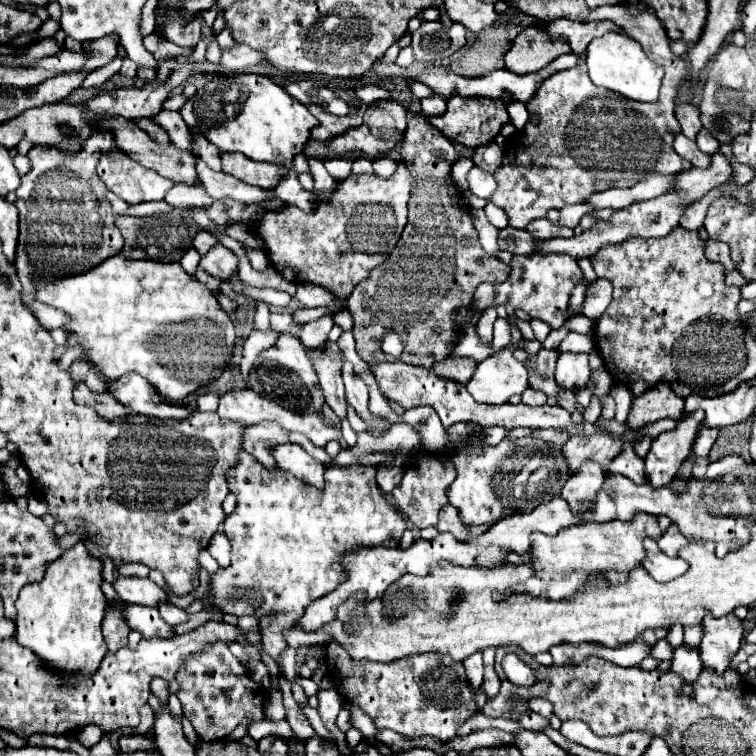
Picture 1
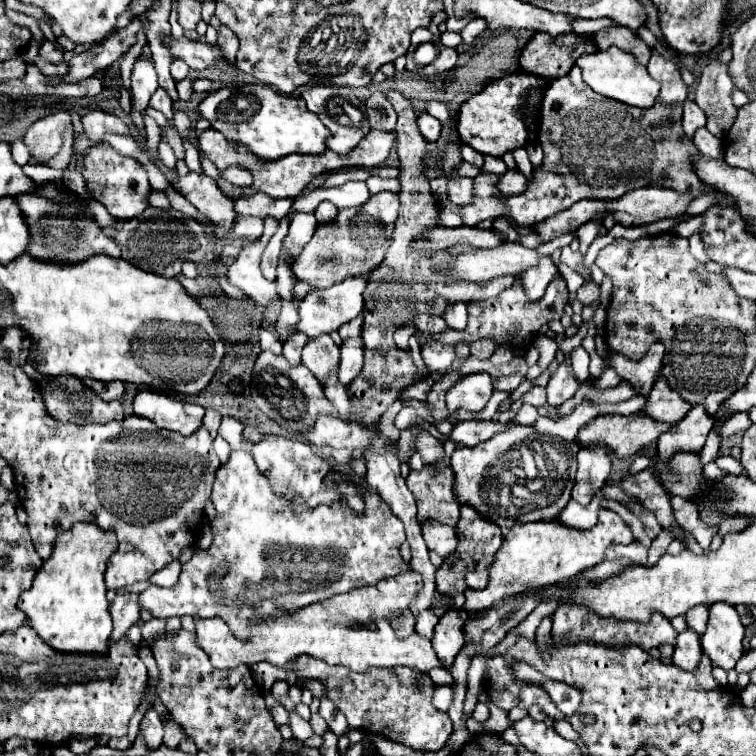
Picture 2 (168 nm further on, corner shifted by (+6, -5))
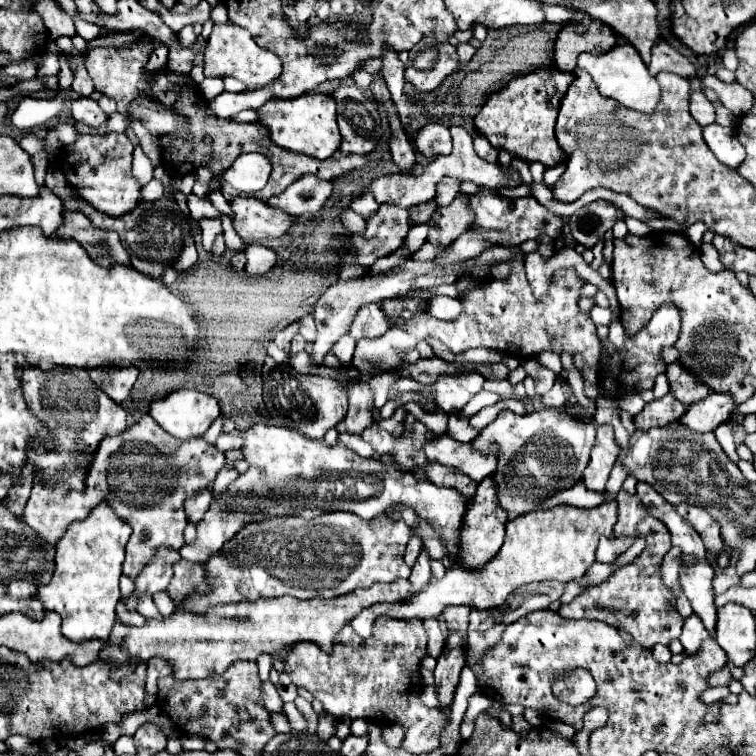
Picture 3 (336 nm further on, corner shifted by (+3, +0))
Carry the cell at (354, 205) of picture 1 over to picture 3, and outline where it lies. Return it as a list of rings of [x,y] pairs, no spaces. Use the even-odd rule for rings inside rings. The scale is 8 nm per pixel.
[[[381,205],[379,211],[367,221],[367,233],[351,237],[351,251],[357,249],[357,263],[373,265],[379,257],[395,253],[403,245],[411,229],[407,209],[397,205]]]

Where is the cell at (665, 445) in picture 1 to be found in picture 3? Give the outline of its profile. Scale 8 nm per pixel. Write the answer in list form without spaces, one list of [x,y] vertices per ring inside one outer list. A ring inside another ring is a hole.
[[[711,393],[697,401],[681,417],[681,423],[697,433],[715,431],[721,423],[727,423],[737,413],[737,403],[729,393]]]

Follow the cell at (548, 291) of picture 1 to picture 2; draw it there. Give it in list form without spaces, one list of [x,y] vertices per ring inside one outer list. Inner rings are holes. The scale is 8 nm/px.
[[[561,275],[548,285],[544,298],[540,298],[538,304],[530,304],[530,300],[524,294],[524,286],[510,286],[496,298],[490,298],[484,302],[470,302],[466,330],[464,332],[446,330],[436,340],[446,342],[446,344],[456,344],[460,340],[476,342],[480,338],[494,338],[498,344],[506,344],[510,348],[526,348],[532,342],[532,336],[548,320],[560,320],[566,302],[568,302],[568,290],[566,290],[566,281]]]

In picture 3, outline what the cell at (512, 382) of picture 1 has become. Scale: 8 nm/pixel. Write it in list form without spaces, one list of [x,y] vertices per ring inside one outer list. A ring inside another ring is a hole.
[[[455,373],[451,377],[439,377],[431,391],[435,395],[437,407],[451,413],[453,409],[461,409],[467,401],[483,389],[485,377],[479,373]]]

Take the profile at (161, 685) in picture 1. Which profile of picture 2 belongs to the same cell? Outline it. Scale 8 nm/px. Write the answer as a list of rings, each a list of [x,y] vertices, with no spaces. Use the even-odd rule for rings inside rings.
[[[150,708],[142,722],[140,722],[140,730],[144,734],[144,740],[148,744],[148,748],[158,748],[162,744],[162,736],[164,736],[164,726],[162,726],[162,720],[160,716],[156,714],[154,708]]]

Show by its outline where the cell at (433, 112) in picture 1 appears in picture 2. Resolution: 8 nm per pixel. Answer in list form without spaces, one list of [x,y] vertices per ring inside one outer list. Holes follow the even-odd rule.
[[[422,112],[422,114],[418,116],[418,128],[420,128],[422,136],[424,136],[428,142],[436,142],[438,136],[440,136],[440,128],[442,128],[442,126],[440,126],[440,122],[438,122],[434,116]]]

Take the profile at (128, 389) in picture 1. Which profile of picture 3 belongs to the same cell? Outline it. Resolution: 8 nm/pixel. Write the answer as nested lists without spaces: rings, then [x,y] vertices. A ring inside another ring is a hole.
[[[175,391],[151,403],[149,415],[173,437],[201,437],[221,415],[217,399],[203,391]]]

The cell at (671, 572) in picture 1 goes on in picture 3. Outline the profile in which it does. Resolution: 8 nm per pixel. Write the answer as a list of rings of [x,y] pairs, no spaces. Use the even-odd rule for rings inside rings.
[[[601,537],[595,557],[597,557],[599,563],[613,563],[613,561],[615,561],[621,553],[625,553],[631,545],[633,545],[633,539],[631,539],[631,537],[621,537],[621,539]]]

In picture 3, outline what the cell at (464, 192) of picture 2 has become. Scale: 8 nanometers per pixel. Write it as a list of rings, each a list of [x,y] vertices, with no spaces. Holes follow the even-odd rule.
[[[443,177],[443,181],[439,181],[439,185],[437,185],[435,203],[437,203],[439,207],[449,205],[449,203],[457,197],[457,193],[459,193],[459,185],[461,185],[461,181],[459,181],[459,179],[453,179],[453,177]]]

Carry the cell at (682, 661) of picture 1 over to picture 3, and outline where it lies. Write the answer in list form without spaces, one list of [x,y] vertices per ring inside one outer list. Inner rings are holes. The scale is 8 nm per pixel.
[[[693,613],[689,619],[685,619],[685,623],[683,623],[683,633],[681,633],[679,641],[683,643],[687,655],[697,653],[701,641],[707,639],[707,637],[709,637],[709,633],[707,633],[707,629],[703,627],[703,623],[699,621],[699,617],[697,617],[695,613]]]

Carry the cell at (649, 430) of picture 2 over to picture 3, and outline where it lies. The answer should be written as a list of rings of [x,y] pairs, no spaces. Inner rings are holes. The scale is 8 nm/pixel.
[[[667,393],[665,397],[647,403],[643,413],[635,417],[635,425],[641,431],[647,431],[651,427],[665,427],[673,421],[679,421],[679,417],[683,417],[685,411],[687,411],[687,405],[677,401],[675,395]]]

